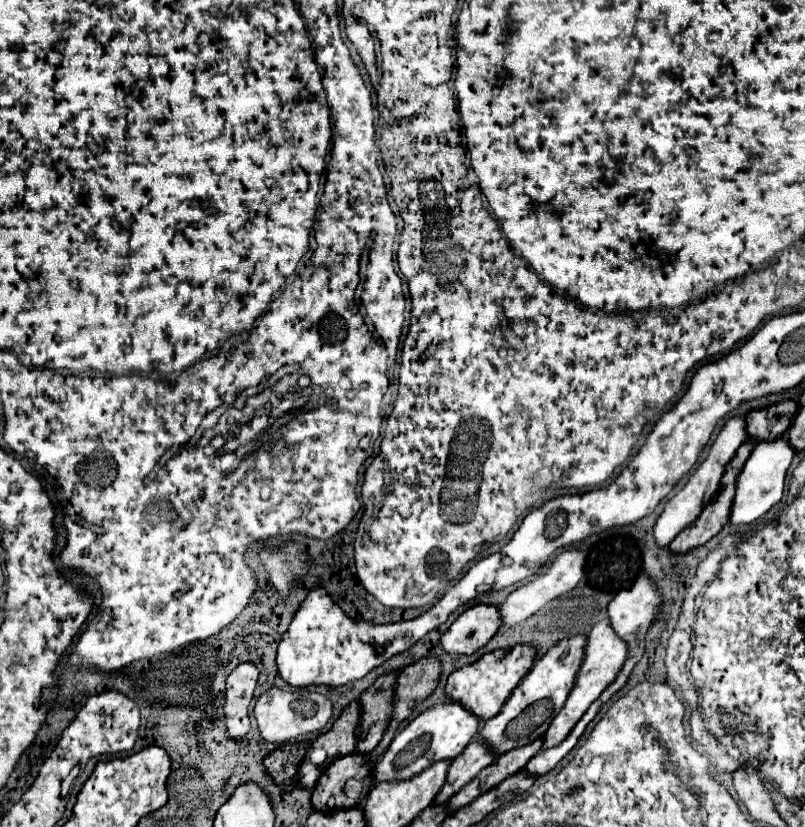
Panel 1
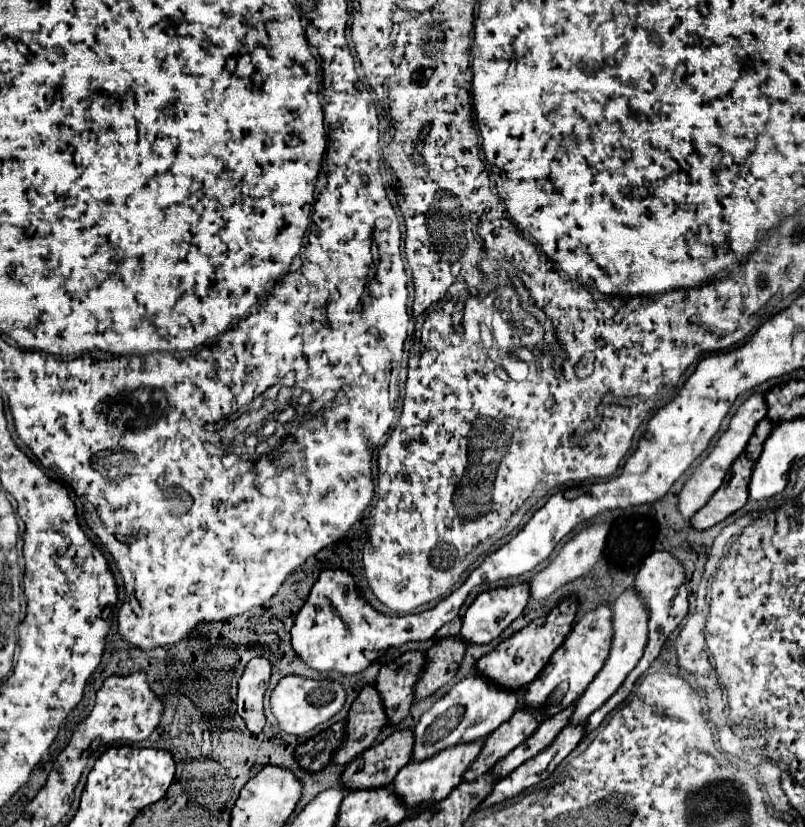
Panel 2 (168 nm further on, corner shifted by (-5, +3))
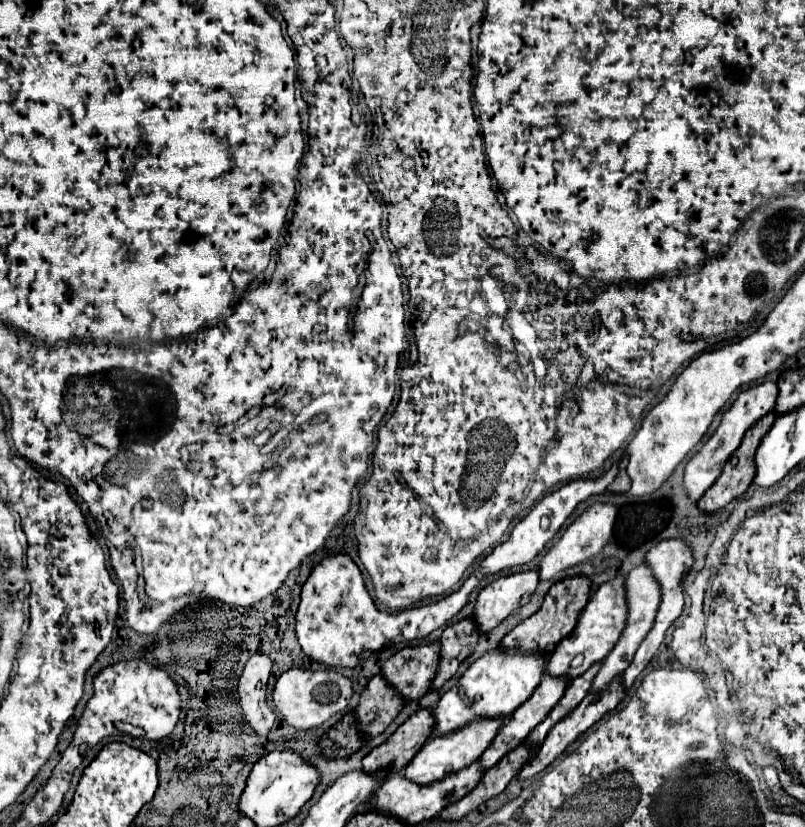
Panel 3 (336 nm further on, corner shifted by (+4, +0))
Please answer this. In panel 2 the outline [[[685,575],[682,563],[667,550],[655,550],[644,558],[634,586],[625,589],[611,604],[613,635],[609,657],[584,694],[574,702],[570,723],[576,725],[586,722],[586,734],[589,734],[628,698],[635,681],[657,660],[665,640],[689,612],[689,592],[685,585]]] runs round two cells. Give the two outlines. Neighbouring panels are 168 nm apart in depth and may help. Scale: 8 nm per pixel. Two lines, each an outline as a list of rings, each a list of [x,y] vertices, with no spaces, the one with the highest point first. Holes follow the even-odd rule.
[[[655,550],[652,554],[648,554],[647,558],[644,558],[641,568],[639,568],[637,572],[634,586],[637,588],[642,602],[646,603],[650,611],[648,619],[648,642],[645,646],[642,659],[637,663],[635,669],[629,672],[629,675],[627,675],[621,687],[618,687],[613,695],[610,695],[610,699],[606,700],[606,703],[602,704],[602,707],[599,707],[597,711],[590,714],[590,718],[586,720],[586,734],[589,734],[595,728],[599,727],[611,711],[628,698],[628,695],[632,692],[631,690],[636,683],[635,681],[639,680],[641,675],[649,669],[649,666],[657,660],[662,650],[661,647],[664,646],[669,634],[678,628],[678,625],[683,622],[688,614],[690,604],[688,601],[689,592],[685,585],[685,575],[685,568],[682,567],[682,563],[667,550]]]
[[[635,586],[625,589],[621,595],[618,595],[618,599],[611,606],[613,610],[613,635],[609,657],[607,657],[603,668],[597,673],[592,683],[587,686],[584,694],[574,702],[574,713],[573,716],[570,716],[570,723],[574,723],[574,725],[586,722],[590,718],[590,714],[602,707],[602,704],[605,704],[606,700],[610,699],[610,695],[613,695],[618,687],[621,687],[629,672],[633,671],[637,663],[642,659],[648,642],[650,611],[646,603],[642,602],[642,598]]]

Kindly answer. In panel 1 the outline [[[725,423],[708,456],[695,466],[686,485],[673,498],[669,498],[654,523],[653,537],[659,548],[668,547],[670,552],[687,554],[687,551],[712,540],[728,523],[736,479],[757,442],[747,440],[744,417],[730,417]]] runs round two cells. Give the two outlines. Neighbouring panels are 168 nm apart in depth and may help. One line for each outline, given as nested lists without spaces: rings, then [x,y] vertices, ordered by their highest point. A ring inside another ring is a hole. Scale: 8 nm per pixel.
[[[730,417],[725,423],[719,432],[720,434],[718,434],[718,437],[714,440],[708,452],[708,456],[706,456],[699,465],[695,466],[694,471],[688,476],[689,480],[686,482],[686,485],[678,491],[673,498],[669,498],[664,506],[663,512],[660,513],[656,523],[654,523],[653,537],[659,548],[668,547],[682,530],[687,528],[692,521],[698,518],[699,514],[701,514],[705,508],[705,505],[707,505],[711,499],[713,499],[715,493],[717,493],[724,468],[728,462],[734,458],[734,455],[738,448],[742,446],[742,443],[747,441],[746,421],[744,417]]]
[[[747,440],[742,443],[740,448],[738,448],[734,458],[728,462],[727,466],[723,470],[723,476],[722,479],[720,479],[720,485],[717,493],[715,493],[713,499],[705,505],[705,508],[702,510],[701,514],[699,514],[698,518],[692,521],[692,523],[682,530],[682,532],[676,536],[675,540],[668,545],[670,552],[687,554],[687,551],[703,546],[709,540],[712,540],[712,538],[714,538],[714,536],[724,528],[724,525],[728,523],[729,512],[735,495],[736,479],[738,475],[740,475],[744,463],[746,463],[746,459],[749,458],[752,450],[756,447],[756,443],[757,442],[752,440]]]

